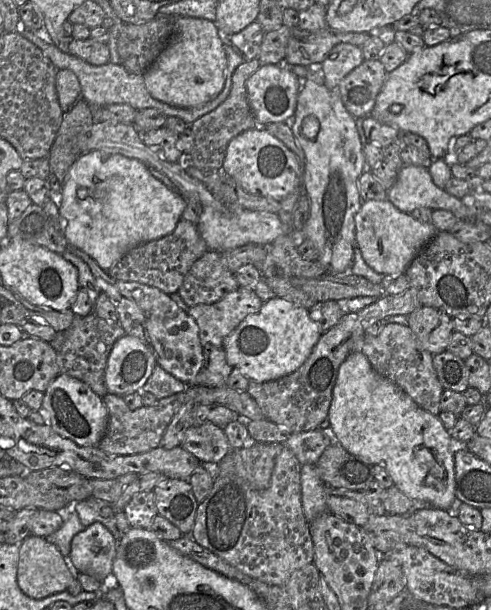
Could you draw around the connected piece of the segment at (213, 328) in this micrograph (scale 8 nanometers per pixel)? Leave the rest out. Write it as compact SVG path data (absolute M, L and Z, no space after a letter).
M238 287L215 303L199 304L186 311L198 325L203 348L222 347L223 340L262 304L254 290Z

